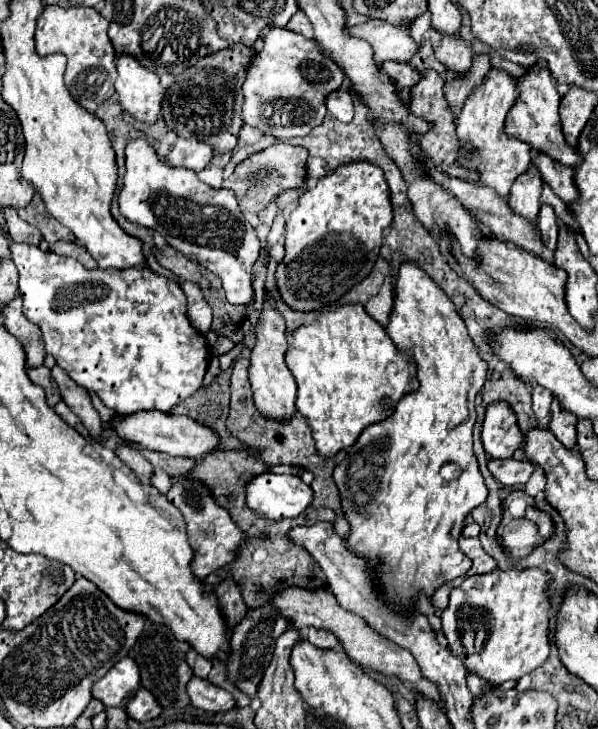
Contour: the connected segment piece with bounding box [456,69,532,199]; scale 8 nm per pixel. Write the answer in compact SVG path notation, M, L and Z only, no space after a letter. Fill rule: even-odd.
M492 69L486 81L470 93L470 97L462 107L460 117L456 119L456 133L460 141L460 147L456 151L456 163L460 167L476 171L478 183L492 187L502 199L508 197L508 191L516 181L516 177L528 171L530 155L532 155L532 147L528 143L504 133L506 113L514 105L516 97L518 97L516 81L508 73ZM466 147L472 147L472 149L466 149Z

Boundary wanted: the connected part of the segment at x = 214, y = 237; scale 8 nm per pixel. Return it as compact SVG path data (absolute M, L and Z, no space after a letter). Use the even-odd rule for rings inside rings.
M130 139L126 145L126 177L118 205L128 221L160 233L176 251L188 259L196 259L202 267L218 275L230 303L246 305L254 297L252 265L262 245L256 229L240 213L232 191L212 189L194 171L168 167L156 157L156 151L146 139Z

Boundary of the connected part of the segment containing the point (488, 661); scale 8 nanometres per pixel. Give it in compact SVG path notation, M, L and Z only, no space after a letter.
M508 569L508 571L490 571L484 575L466 577L462 585L454 587L450 593L450 603L442 611L442 631L448 639L448 649L464 663L470 673L480 675L494 687L502 687L508 681L518 681L524 675L530 675L540 667L548 655L548 611L550 603L544 593L548 575L540 569Z

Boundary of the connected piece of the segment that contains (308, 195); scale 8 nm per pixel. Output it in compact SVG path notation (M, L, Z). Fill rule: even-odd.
M368 161L348 163L344 167L334 169L330 175L318 179L318 183L308 189L300 199L294 211L286 221L286 239L284 249L286 255L276 267L276 287L280 297L292 311L312 313L326 309L340 301L346 291L366 279L378 259L384 231L392 223L392 205L388 183L382 175L382 169Z

